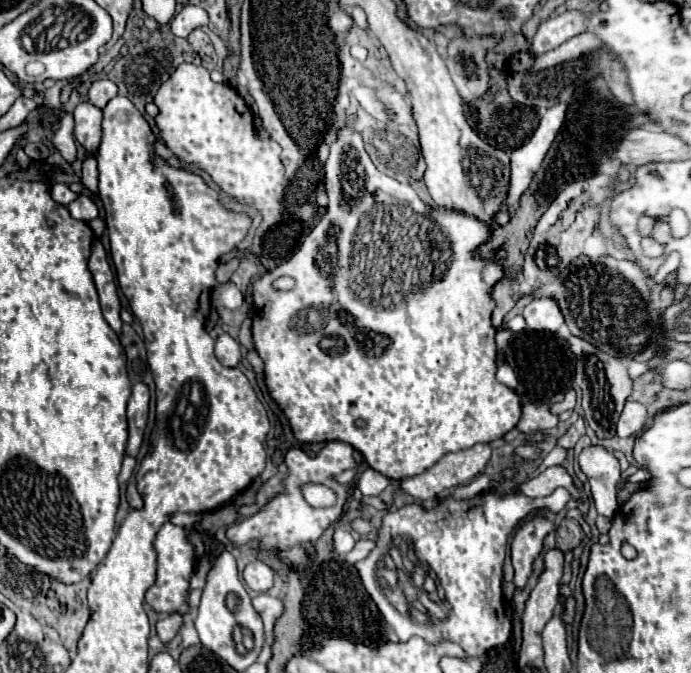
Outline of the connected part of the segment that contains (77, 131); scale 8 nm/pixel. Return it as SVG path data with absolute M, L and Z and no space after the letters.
M80 101L74 109L74 137L82 143L84 149L88 151L96 151L100 145L100 123L102 123L102 111L92 105L90 101Z

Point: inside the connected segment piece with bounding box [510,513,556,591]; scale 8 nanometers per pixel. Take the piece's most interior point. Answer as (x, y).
(528, 542)

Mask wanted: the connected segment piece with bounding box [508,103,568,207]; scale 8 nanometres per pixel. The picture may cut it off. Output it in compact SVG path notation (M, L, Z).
M568 103L552 105L540 119L540 125L534 131L534 135L524 145L520 145L518 149L512 151L512 155L510 155L512 185L508 191L508 207L520 199L520 195L532 181L534 173L540 169L548 149L552 147L552 141L556 139L560 127L564 125L566 111L568 111Z

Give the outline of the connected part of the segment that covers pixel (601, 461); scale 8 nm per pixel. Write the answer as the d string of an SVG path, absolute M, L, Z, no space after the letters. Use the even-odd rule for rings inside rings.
M588 447L578 457L582 471L588 477L590 491L598 513L612 519L619 509L618 483L622 481L620 463L604 447Z

